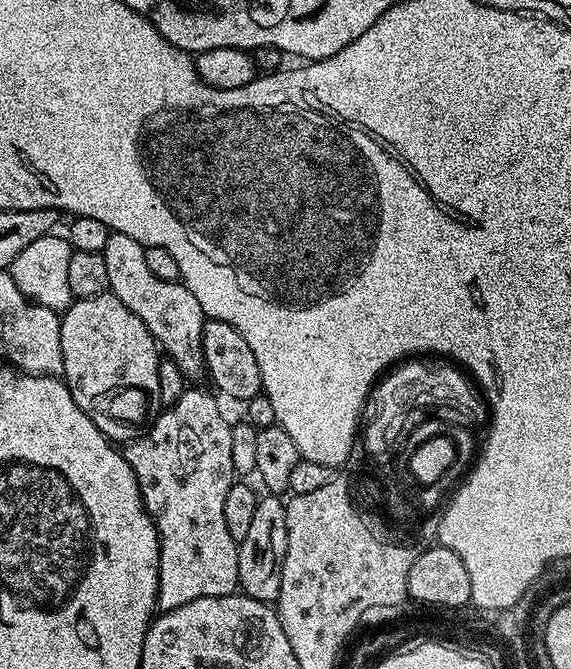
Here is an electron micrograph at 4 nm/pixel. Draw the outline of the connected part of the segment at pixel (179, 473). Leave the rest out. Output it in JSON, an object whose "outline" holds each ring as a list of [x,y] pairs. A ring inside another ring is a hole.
{"outline":[[[192,386],[185,387],[182,398],[167,405],[163,409],[164,413],[153,424],[151,421],[146,430],[141,431],[129,443],[133,443],[129,448],[123,449],[130,470],[134,470],[134,478],[138,478],[144,508],[150,514],[156,527],[156,536],[160,539],[156,595],[156,607],[160,612],[169,612],[178,606],[186,606],[186,602],[194,602],[194,598],[233,595],[240,583],[238,542],[230,538],[230,530],[226,530],[225,517],[226,494],[237,479],[234,470],[234,449],[230,447],[232,424],[220,409],[221,401],[211,391],[209,392]]]}

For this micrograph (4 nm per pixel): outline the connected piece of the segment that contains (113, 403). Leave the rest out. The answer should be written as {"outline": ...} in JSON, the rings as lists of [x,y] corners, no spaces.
{"outline":[[[97,298],[95,300],[77,300],[73,299],[72,307],[68,308],[62,314],[62,323],[60,326],[60,337],[62,338],[62,346],[64,347],[64,375],[69,388],[72,389],[72,397],[74,402],[80,404],[83,412],[88,413],[90,419],[95,420],[99,428],[111,429],[112,420],[120,420],[120,432],[127,438],[137,435],[138,430],[143,429],[146,424],[144,420],[144,412],[148,412],[152,408],[152,400],[158,397],[158,366],[162,359],[162,352],[159,347],[154,346],[154,341],[149,332],[144,331],[144,323],[142,318],[135,316],[121,300],[115,298]]]}

